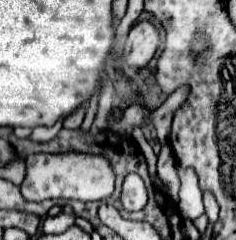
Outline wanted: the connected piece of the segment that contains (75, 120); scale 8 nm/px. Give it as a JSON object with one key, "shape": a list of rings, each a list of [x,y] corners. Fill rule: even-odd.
{"shape":[[[80,106],[74,113],[71,113],[66,117],[63,122],[63,128],[74,130],[81,126],[83,119],[85,117],[85,108],[84,106]]]}

